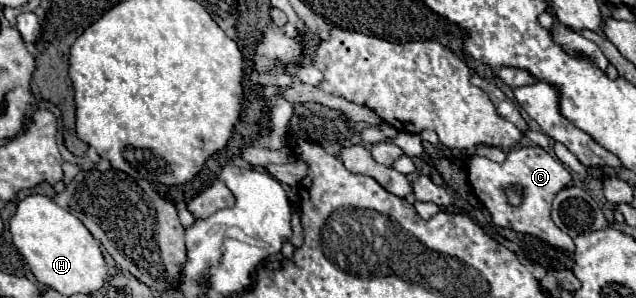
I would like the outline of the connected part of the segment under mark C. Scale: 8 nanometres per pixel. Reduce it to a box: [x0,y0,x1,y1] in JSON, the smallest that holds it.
[468,147,574,253]

